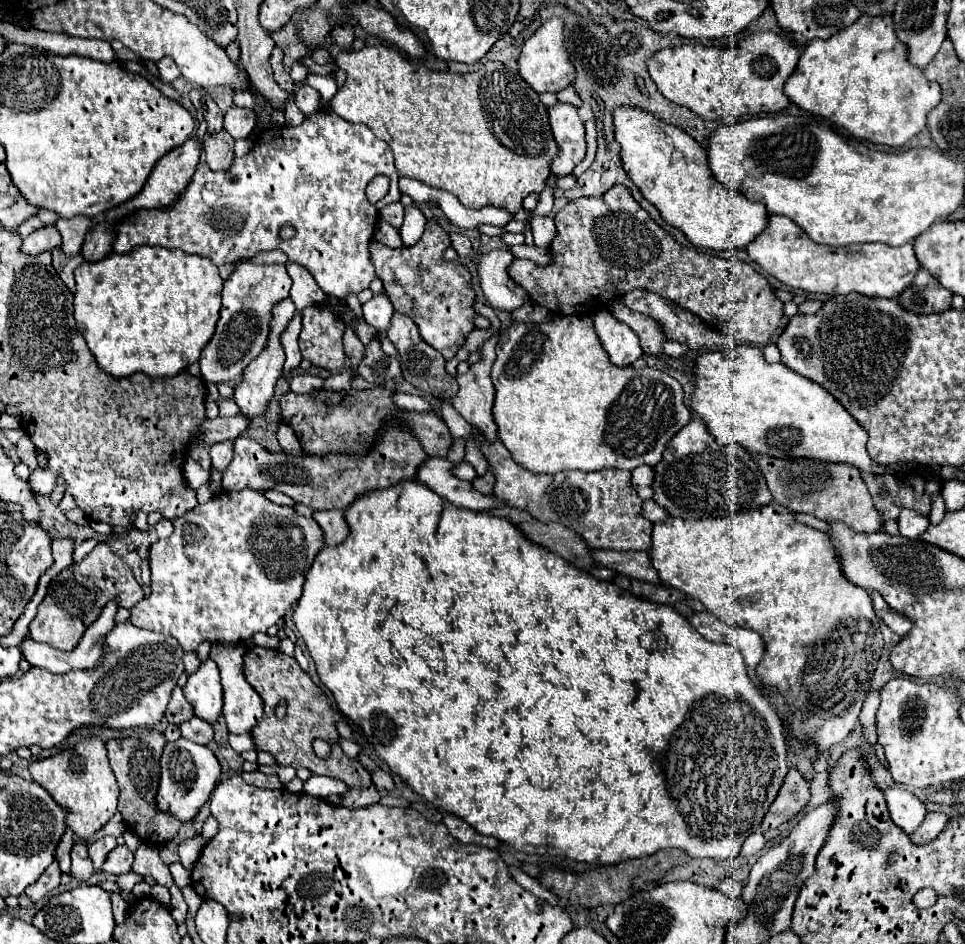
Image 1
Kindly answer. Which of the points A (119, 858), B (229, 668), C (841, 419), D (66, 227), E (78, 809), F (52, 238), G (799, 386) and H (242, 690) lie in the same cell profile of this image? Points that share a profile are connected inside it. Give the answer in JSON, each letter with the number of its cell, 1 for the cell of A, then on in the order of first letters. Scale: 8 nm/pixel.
{"A":1,"B":2,"C":3,"D":4,"E":5,"F":6,"G":3,"H":2}

